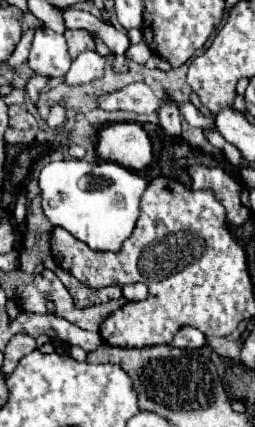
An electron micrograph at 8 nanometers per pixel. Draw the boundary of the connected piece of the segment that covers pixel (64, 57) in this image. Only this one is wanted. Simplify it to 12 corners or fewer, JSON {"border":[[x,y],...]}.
{"border":[[37,28],[27,64],[63,78],[71,66],[65,36]]}

